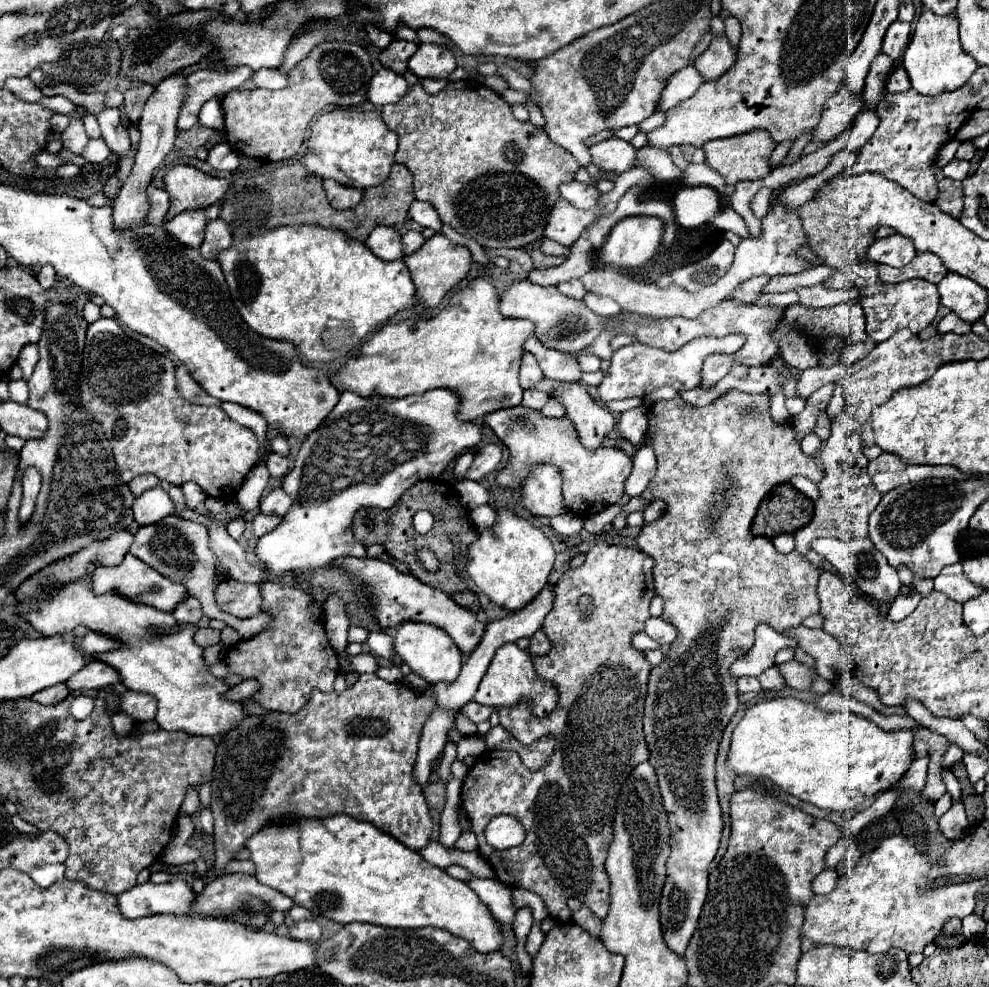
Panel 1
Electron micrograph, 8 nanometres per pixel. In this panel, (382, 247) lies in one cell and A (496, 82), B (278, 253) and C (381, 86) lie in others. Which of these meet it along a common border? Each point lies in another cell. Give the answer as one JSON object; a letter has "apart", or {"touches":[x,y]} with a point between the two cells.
{"A":"apart","B":{"touches":[378,256]},"C":"apart"}

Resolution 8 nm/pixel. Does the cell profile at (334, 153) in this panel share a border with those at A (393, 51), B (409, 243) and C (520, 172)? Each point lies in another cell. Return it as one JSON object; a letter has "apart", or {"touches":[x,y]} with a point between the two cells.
{"A":"apart","B":"apart","C":{"touches":[392,131]}}

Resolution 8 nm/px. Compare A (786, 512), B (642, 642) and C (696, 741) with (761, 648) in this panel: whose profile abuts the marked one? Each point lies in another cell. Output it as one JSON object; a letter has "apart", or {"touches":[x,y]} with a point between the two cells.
{"A":"apart","B":"apart","C":{"touches":[754,636]}}

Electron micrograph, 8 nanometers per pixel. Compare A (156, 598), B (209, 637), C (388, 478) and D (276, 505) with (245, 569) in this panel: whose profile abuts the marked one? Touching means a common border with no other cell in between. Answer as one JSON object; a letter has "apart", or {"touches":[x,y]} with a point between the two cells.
{"A":"apart","B":"apart","C":{"touches":[263,569]},"D":"apart"}

